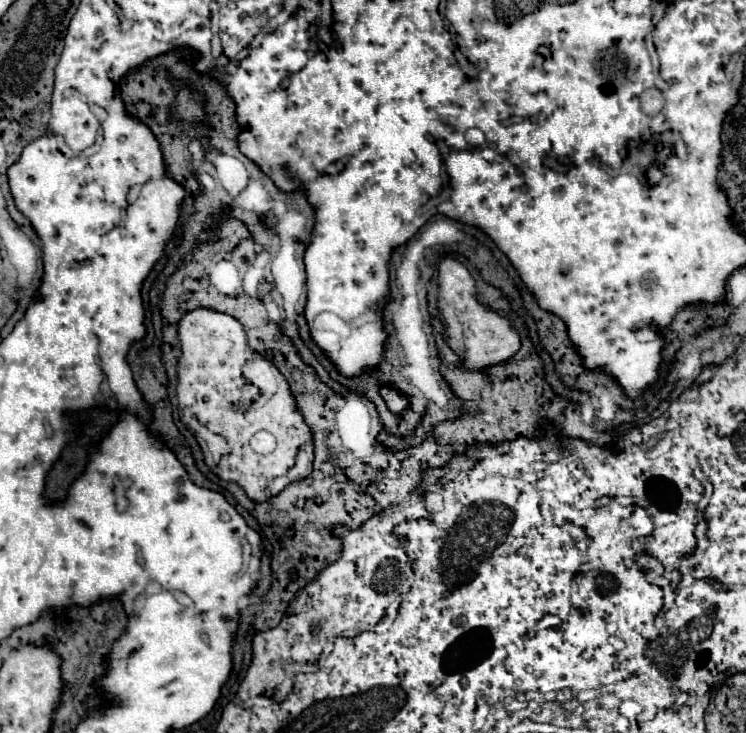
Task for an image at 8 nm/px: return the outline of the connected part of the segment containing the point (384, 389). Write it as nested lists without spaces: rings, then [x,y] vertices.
[[[382,384],[382,386],[378,388],[378,392],[380,392],[380,396],[384,398],[388,410],[390,410],[392,414],[396,414],[396,416],[400,416],[400,414],[410,406],[410,398],[408,398],[404,392],[400,392],[394,384]]]

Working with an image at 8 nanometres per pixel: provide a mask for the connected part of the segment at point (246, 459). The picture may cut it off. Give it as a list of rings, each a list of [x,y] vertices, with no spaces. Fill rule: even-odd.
[[[196,308],[192,312],[186,312],[180,320],[180,344],[182,356],[178,360],[176,388],[178,408],[184,412],[190,410],[200,424],[220,434],[232,448],[230,454],[222,458],[220,470],[226,476],[220,478],[238,482],[246,490],[246,494],[256,502],[276,496],[286,484],[292,482],[292,478],[288,478],[286,472],[294,466],[296,454],[308,448],[312,458],[310,428],[296,412],[296,400],[288,390],[288,382],[278,374],[278,386],[274,394],[268,400],[258,402],[258,388],[244,382],[244,368],[248,366],[248,362],[256,360],[256,354],[248,350],[242,324],[232,316],[208,308]],[[238,402],[240,406],[234,408],[232,404]],[[258,430],[268,430],[278,440],[276,450],[268,456],[250,450],[250,438]]]

